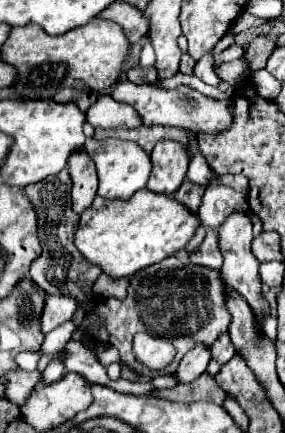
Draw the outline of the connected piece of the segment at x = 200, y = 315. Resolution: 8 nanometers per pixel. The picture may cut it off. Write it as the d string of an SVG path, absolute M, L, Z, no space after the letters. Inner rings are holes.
M176 257L164 259L148 269L138 271L130 277L130 287L126 299L102 299L98 303L98 313L106 321L108 343L118 349L120 359L126 355L126 365L144 377L168 375L178 367L178 361L196 345L212 347L212 343L228 331L230 311L226 309L228 291L226 281L222 279L218 269L208 269L200 265L190 265L188 261L180 261ZM136 333L150 333L152 337L170 341L176 347L176 359L172 365L160 371L150 371L140 367L132 353L132 337Z

